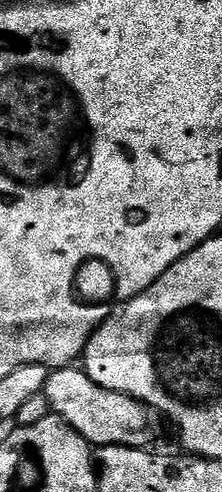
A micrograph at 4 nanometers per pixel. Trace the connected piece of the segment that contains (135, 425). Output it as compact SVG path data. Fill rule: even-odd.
M69 365L49 374L43 392L50 401L52 414L73 427L93 448L142 447L151 448L160 435L162 417L152 407L139 403L126 393L102 389L79 366Z

